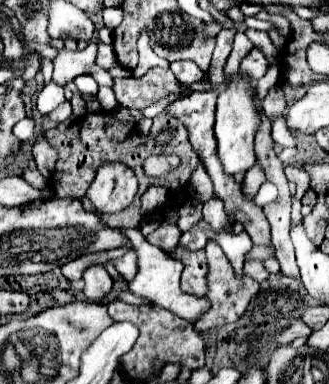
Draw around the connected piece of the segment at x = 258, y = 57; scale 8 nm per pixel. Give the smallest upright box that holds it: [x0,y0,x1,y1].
[239,46,269,82]

